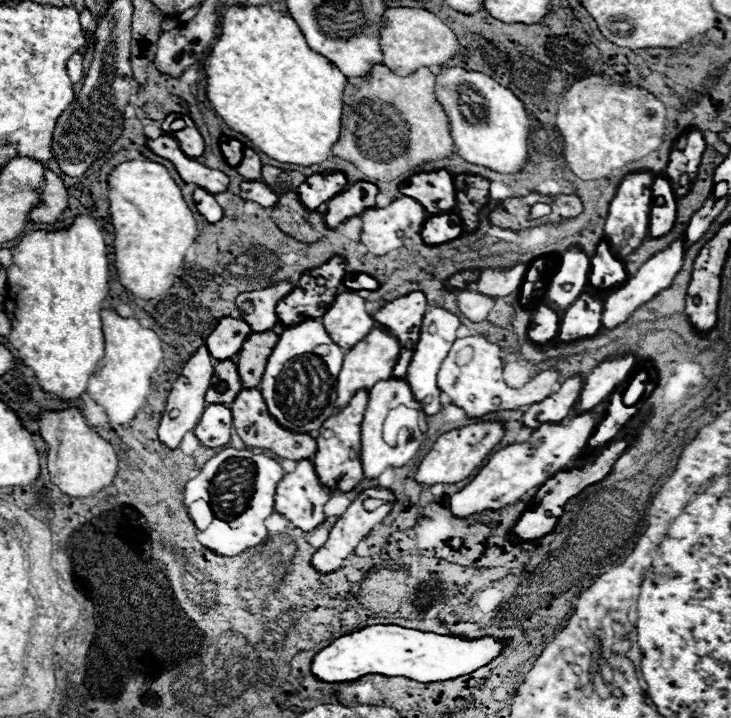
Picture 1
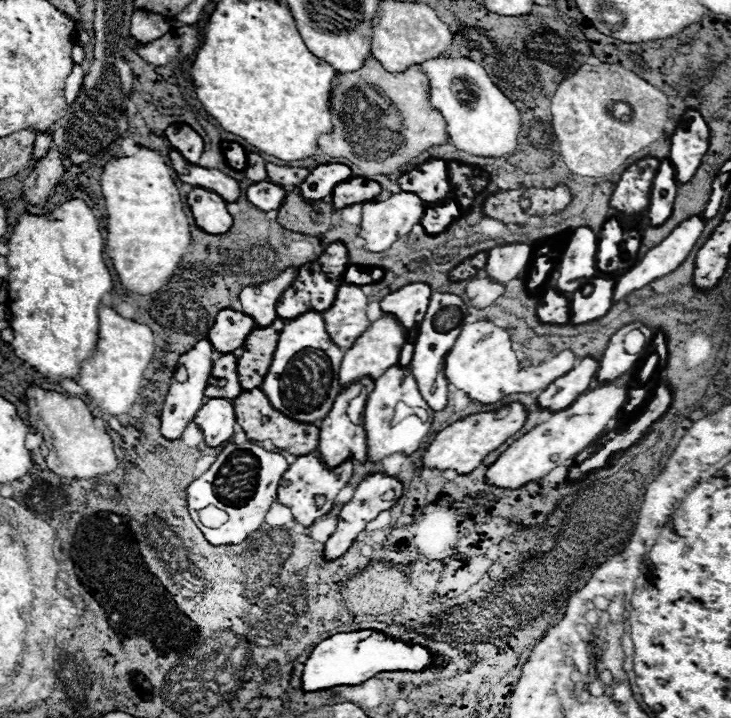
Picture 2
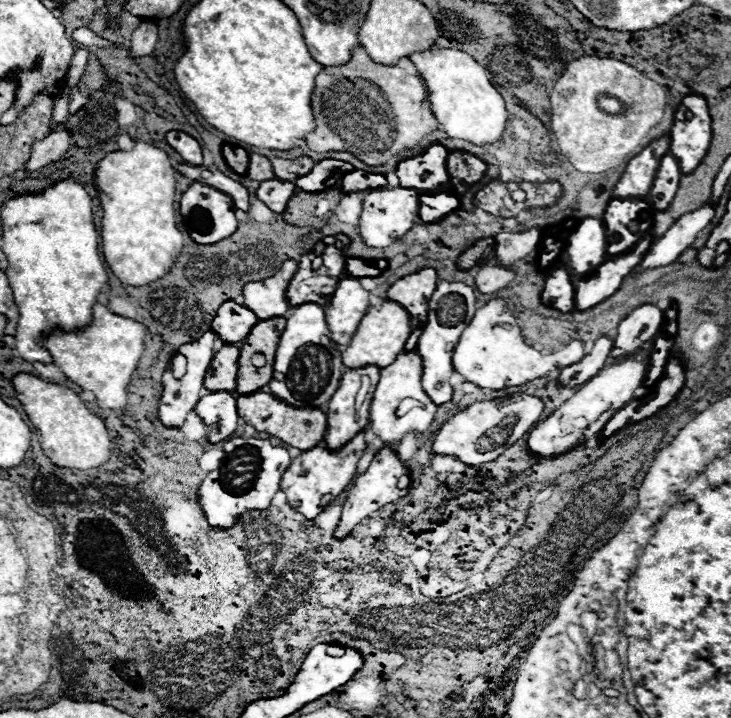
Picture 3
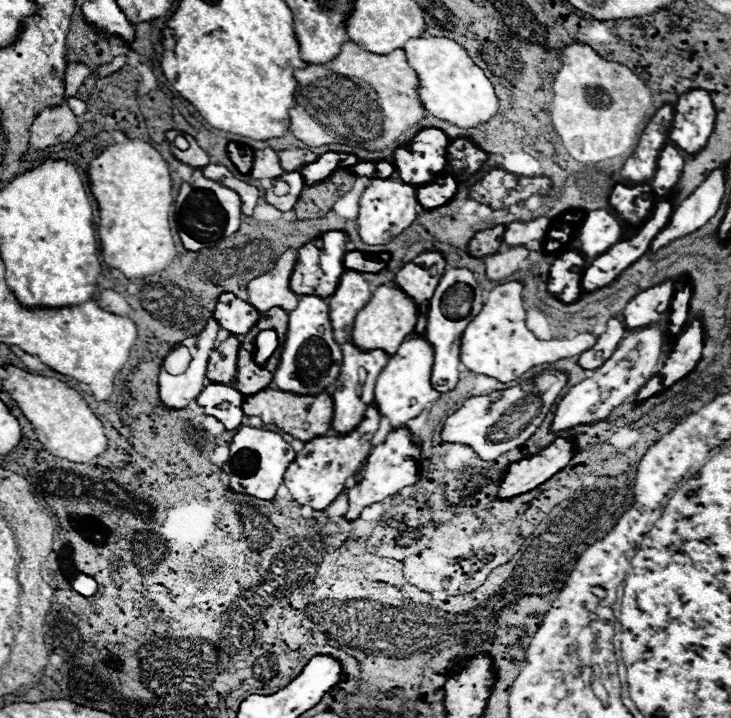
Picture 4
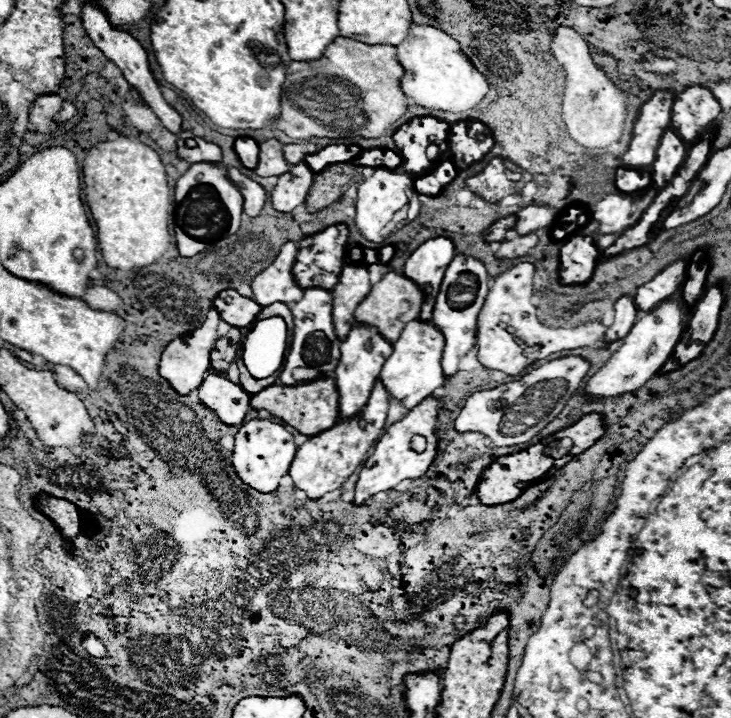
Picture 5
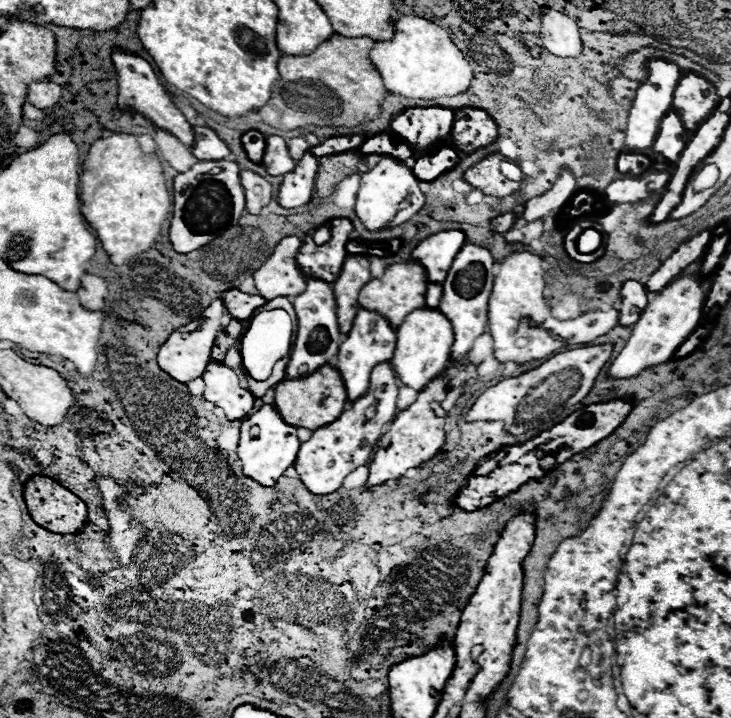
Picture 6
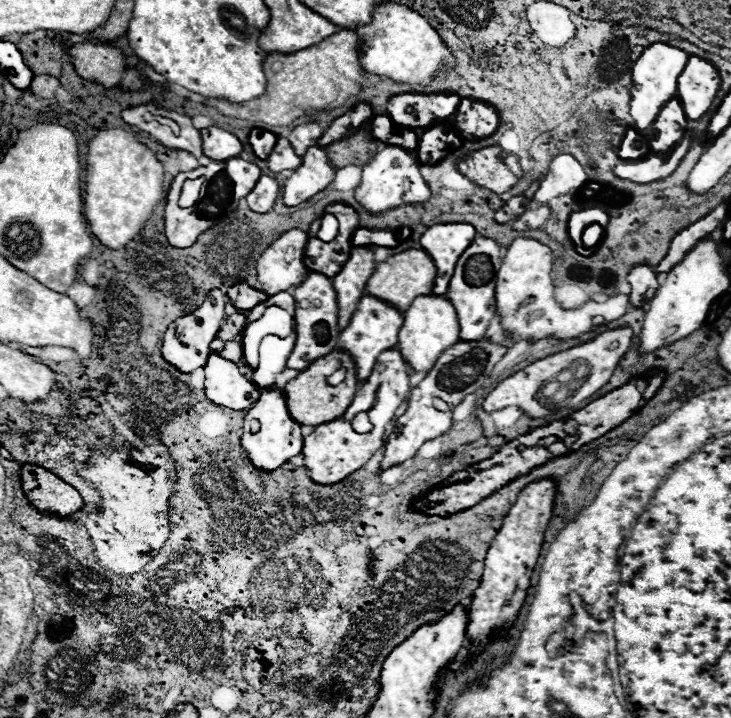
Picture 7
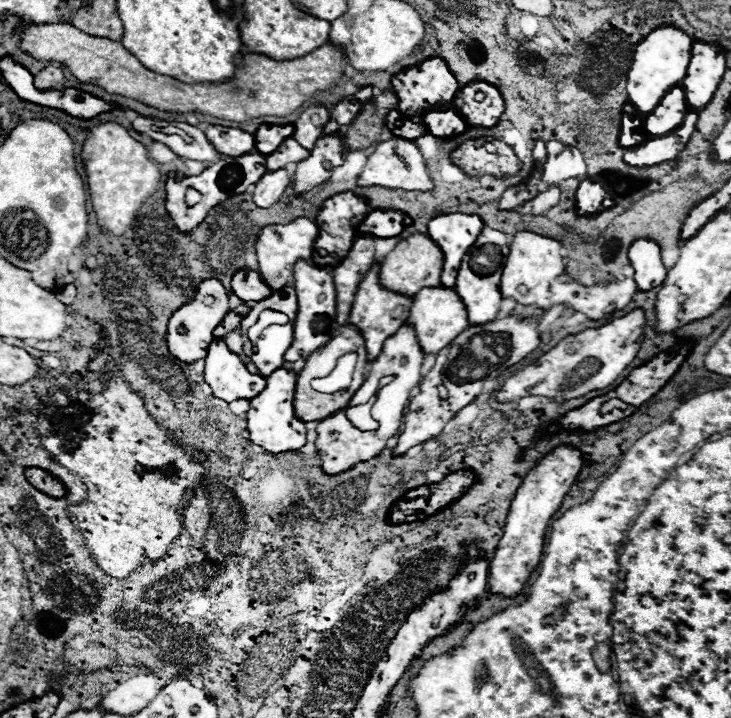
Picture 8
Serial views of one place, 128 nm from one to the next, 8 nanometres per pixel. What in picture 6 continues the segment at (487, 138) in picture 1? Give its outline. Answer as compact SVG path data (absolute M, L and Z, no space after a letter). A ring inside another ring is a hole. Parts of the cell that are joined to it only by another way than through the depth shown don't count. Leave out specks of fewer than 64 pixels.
M404 14L398 16L394 28L394 38L390 42L376 42L376 48L372 50L372 62L376 64L376 70L382 74L384 86L390 92L406 98L432 100L440 96L456 96L470 88L474 76L472 68L444 28L420 16Z

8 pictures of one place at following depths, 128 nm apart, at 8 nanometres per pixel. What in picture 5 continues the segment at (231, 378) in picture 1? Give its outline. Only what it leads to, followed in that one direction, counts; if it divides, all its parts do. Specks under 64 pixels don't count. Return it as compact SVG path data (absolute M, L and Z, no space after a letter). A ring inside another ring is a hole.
M232 328L226 336L222 336L210 352L210 368L214 368L220 374L226 374L230 364L236 360L240 340L242 340L242 336L240 336L238 328Z

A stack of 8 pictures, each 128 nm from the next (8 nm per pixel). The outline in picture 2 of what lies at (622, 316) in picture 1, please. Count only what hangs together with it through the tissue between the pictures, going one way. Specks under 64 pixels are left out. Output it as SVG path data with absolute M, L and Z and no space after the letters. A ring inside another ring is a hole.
M692 216L692 218L684 220L680 226L676 226L676 228L672 230L672 236L668 236L668 240L662 240L656 248L648 250L648 254L646 254L634 268L630 268L624 276L620 276L620 278L616 280L616 288L614 288L612 302L620 302L620 300L624 300L628 294L632 294L634 290L640 290L640 288L648 286L650 282L654 282L654 280L666 276L666 274L674 272L674 270L686 260L686 256L690 254L692 246L696 244L698 236L702 234L704 226L706 226L706 222L700 220L700 216Z

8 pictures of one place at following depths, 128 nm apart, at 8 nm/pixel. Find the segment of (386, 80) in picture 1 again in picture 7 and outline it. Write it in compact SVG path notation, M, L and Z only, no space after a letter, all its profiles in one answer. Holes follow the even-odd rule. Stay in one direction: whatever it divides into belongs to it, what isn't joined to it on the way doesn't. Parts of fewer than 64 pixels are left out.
M340 30L312 48L294 54L270 54L268 62L264 62L264 74L268 74L264 96L248 104L228 104L226 100L216 100L216 110L242 120L260 120L270 126L290 126L296 118L308 116L316 110L328 112L340 108L366 84L366 76L360 66L360 38L356 32Z

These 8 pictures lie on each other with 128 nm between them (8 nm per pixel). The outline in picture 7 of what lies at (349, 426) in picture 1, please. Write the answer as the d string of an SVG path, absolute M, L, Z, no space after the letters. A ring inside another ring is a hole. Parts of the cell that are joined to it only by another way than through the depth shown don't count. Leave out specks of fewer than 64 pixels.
M362 294L360 302L358 302L358 308L356 308L356 312L354 312L348 328L344 328L342 334L340 334L340 348L354 358L358 382L364 382L370 376L370 372L372 372L372 368L376 364L376 358L384 350L396 348L396 344L398 344L398 332L402 328L402 320L404 320L404 316L396 308L388 306L382 300L376 300L372 296Z

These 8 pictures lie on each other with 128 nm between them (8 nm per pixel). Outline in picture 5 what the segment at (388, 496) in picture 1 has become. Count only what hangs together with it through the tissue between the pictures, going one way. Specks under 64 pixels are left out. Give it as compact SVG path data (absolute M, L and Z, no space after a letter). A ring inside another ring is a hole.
M430 396L428 400L424 400L422 404L412 408L400 422L386 428L386 434L376 444L374 454L366 460L366 464L360 470L360 476L358 476L358 482L354 488L354 504L356 506L364 504L368 498L372 498L378 492L396 488L396 484L400 484L406 478L414 480L414 478L420 478L426 474L428 466L432 464L432 460L436 456L436 436L434 436L434 422L436 422L436 414L438 414L436 406L438 406L436 400ZM416 434L426 438L424 452L412 452L412 448L410 448L410 442Z

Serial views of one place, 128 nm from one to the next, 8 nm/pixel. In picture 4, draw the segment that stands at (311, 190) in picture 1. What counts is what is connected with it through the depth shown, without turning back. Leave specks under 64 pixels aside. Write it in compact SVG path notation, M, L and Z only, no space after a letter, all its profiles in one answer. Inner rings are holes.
M326 152L316 162L304 166L300 172L302 172L302 178L304 178L306 186L312 186L312 184L316 184L316 182L326 180L328 176L332 176L332 172L336 172L338 168L350 168L354 164L358 164L358 158L352 156L352 154Z

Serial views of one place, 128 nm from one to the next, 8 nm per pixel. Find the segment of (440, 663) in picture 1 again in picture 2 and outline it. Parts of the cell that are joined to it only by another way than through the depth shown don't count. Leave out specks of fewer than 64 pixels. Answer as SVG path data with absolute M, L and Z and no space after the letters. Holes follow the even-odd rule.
M376 630L342 632L326 638L312 650L310 658L304 664L302 688L320 690L320 688L332 688L332 686L354 686L372 678L378 672L394 672L394 670L422 672L432 664L432 660L434 656L428 652L428 648L400 642Z

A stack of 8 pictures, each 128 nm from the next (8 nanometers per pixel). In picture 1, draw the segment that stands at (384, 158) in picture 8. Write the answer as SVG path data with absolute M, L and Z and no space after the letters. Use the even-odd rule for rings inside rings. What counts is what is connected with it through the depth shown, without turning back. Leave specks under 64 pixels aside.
M402 196L394 202L390 202L386 208L368 208L368 212L362 212L362 234L360 234L360 242L368 248L370 254L374 256L384 256L390 250L402 248L404 242L408 238L412 238L412 234L418 234L424 226L426 220L426 212L422 208L422 204L418 204L416 200Z

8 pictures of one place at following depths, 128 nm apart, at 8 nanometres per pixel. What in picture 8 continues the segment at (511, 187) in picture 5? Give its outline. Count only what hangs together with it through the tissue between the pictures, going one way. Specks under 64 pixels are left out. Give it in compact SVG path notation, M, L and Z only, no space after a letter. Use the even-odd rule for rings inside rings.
M490 138L492 144L496 144L496 152L488 152L484 148L484 140L468 140L460 144L452 152L452 162L460 166L468 176L514 176L520 172L520 160L512 152L512 148L500 140Z

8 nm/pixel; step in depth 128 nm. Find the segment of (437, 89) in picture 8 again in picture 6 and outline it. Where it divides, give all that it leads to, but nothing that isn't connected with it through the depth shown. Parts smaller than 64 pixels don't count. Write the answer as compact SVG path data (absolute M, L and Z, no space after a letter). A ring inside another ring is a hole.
M406 108L390 128L400 134L406 144L420 154L444 140L452 128L454 112L444 108Z

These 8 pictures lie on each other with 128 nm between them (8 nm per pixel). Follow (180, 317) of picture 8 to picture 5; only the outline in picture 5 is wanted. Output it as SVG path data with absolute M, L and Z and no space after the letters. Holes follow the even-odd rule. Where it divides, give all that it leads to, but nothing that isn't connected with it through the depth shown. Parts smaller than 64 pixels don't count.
M210 308L208 318L206 318L206 322L204 322L200 328L196 328L196 330L190 332L190 334L184 334L184 336L172 340L172 342L164 348L162 360L160 360L160 376L162 376L164 380L168 380L168 384L170 384L178 394L182 394L182 396L190 394L194 388L198 388L198 386L202 384L206 372L210 370L210 350L212 350L212 346L214 346L216 340L218 340L218 336L216 336L218 322L220 322L220 314L218 314L214 308Z

